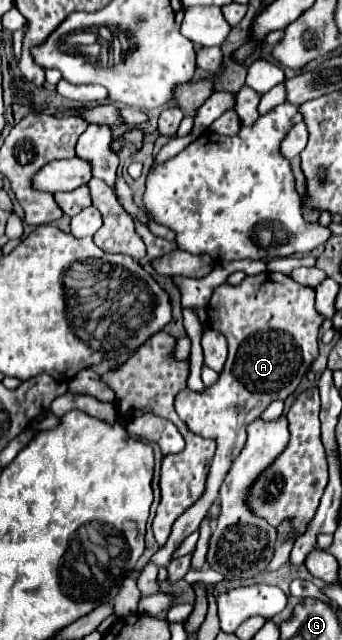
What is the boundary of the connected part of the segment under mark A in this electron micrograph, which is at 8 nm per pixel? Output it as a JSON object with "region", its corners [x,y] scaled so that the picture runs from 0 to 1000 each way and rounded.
{"region":[[[778,423],[778,427],[743,430],[743,433],[719,433],[702,445],[649,442],[626,452],[602,486],[608,486],[608,511],[637,520],[655,520],[655,527],[667,533],[667,564],[655,570],[655,580],[643,583],[637,598],[608,605],[596,614],[567,614],[556,608],[526,611],[515,617],[515,642],[520,642],[520,652],[550,664],[550,670],[561,677],[632,686],[637,702],[632,702],[632,711],[626,711],[626,720],[620,720],[614,739],[608,739],[596,773],[556,795],[544,795],[544,802],[532,802],[532,808],[520,808],[485,852],[468,855],[439,870],[439,880],[456,880],[462,889],[485,889],[497,883],[509,858],[520,858],[520,852],[556,833],[579,830],[585,814],[596,811],[596,805],[608,802],[620,786],[637,780],[637,767],[643,767],[643,758],[649,758],[661,739],[673,736],[673,723],[708,705],[708,695],[719,692],[719,664],[731,664],[731,658],[743,658],[795,627],[836,623],[848,614],[860,614],[860,608],[877,602],[883,589],[895,586],[901,573],[930,558],[930,514],[947,498],[918,483],[918,452],[865,442],[842,430]]]}

